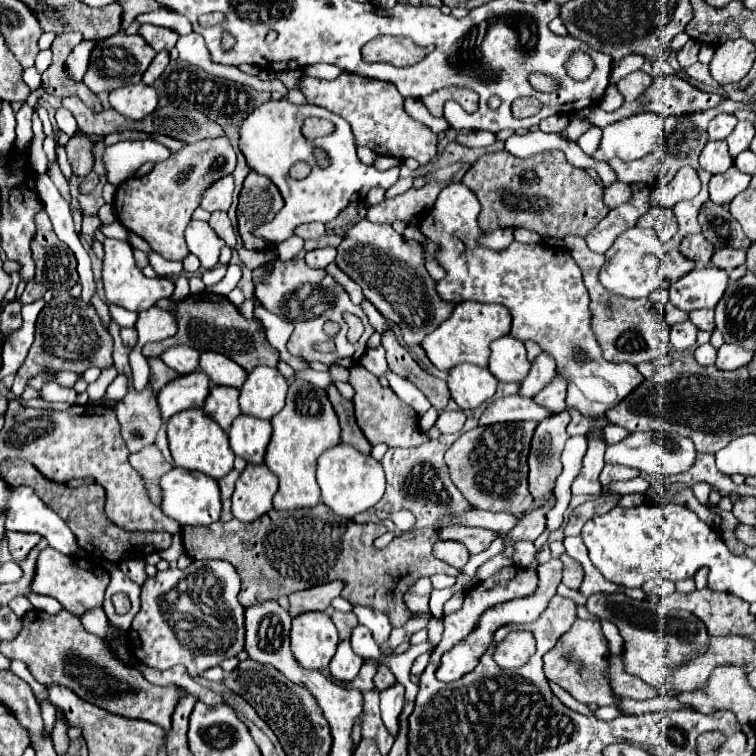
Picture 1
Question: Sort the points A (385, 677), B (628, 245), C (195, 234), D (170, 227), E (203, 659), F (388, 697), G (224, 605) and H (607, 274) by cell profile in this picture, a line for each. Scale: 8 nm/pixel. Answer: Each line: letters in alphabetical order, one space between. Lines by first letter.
A
B H
C
D
E G
F

